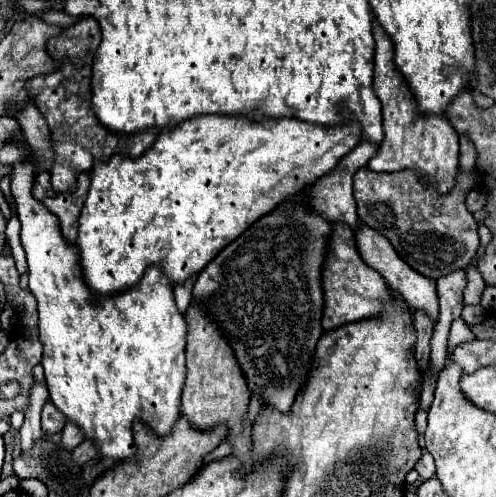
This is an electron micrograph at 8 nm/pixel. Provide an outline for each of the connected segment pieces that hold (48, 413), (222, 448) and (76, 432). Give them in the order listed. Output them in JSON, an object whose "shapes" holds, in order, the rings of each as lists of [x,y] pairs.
{"shapes":[[[[46,402],[42,410],[42,430],[46,434],[56,434],[64,428],[64,424],[66,424],[66,418],[62,416],[62,412],[58,412],[58,408],[54,408],[52,402]]],[[[224,441],[224,443],[221,443],[216,449],[214,449],[210,454],[208,454],[204,458],[203,466],[210,463],[211,461],[219,460],[224,456],[228,456],[231,454],[231,452],[232,452],[231,445],[227,441]]],[[[66,424],[66,428],[62,430],[62,446],[66,450],[76,448],[84,438],[86,438],[86,434],[80,428],[74,428],[72,424]]]]}

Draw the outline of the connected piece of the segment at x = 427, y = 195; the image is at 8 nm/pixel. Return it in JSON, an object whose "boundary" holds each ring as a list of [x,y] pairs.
{"boundary":[[[360,168],[354,174],[358,218],[386,236],[408,266],[422,276],[438,280],[454,270],[466,268],[480,246],[478,224],[466,208],[466,194],[478,184],[478,178],[478,172],[458,170],[454,188],[448,194],[440,194],[414,170],[376,174],[370,168]]]}

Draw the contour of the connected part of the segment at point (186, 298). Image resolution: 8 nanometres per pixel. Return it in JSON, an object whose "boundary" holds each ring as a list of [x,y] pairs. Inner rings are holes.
{"boundary":[[[194,274],[190,280],[184,280],[180,286],[176,284],[174,286],[174,296],[176,296],[176,304],[178,304],[178,310],[184,314],[186,308],[190,306],[190,292],[192,292],[192,286],[194,286],[194,280],[196,280],[198,274]]]}

